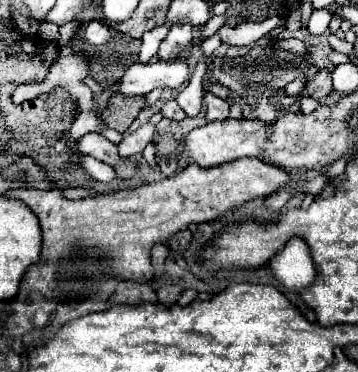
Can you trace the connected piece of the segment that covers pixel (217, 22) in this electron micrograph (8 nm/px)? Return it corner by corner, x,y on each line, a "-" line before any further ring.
213,16
213,18
205,24
205,28
201,30
201,40
211,38
211,36
225,24
225,20
227,20
227,16

